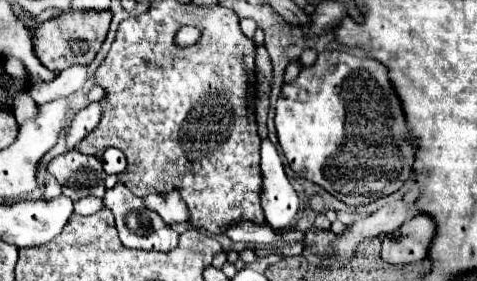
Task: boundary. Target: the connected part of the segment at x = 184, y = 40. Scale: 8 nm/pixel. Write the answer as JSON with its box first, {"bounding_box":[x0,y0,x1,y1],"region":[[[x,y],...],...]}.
{"bounding_box":[177,26,201,44],"region":[[[184,26],[177,34],[177,44],[193,44],[201,36],[201,31],[195,27]]]}

